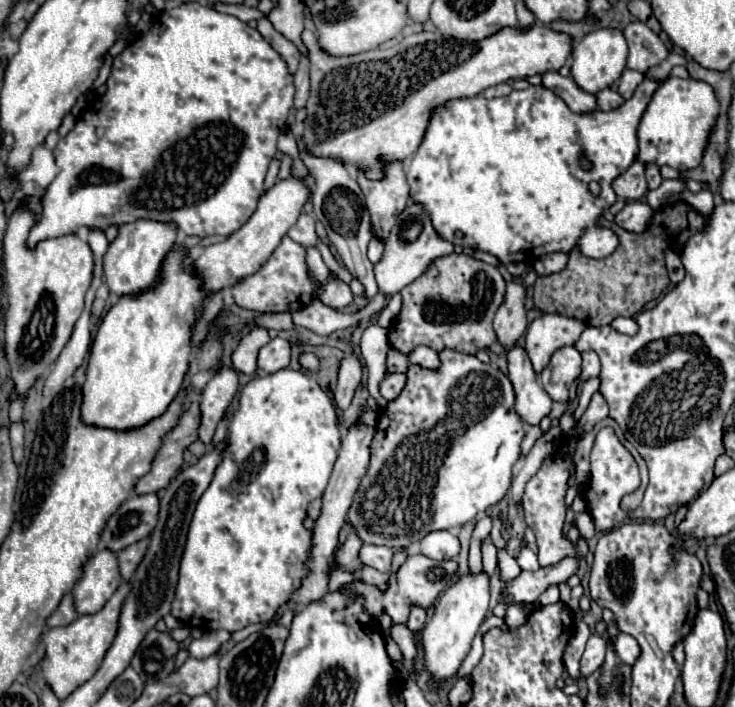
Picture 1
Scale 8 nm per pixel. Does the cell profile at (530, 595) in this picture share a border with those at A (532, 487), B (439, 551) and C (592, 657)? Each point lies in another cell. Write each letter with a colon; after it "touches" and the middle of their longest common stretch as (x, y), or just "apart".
A: touches (560, 560)
B: apart
C: apart

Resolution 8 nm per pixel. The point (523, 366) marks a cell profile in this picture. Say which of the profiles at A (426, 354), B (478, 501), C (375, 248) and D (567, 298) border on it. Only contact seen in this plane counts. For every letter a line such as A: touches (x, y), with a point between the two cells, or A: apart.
A: apart
B: touches (514, 397)
C: apart
D: apart

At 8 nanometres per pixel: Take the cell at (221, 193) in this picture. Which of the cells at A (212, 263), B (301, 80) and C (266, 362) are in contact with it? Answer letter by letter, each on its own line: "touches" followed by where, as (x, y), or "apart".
A: touches (250, 216)
B: touches (294, 93)
C: apart

